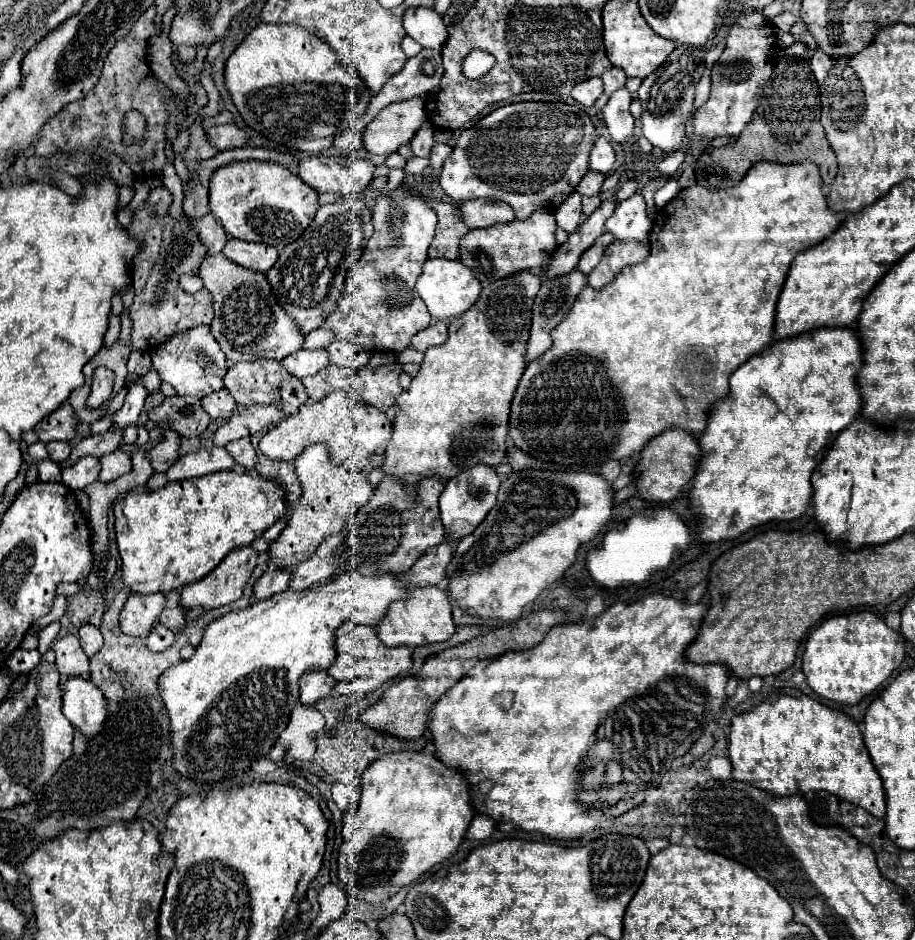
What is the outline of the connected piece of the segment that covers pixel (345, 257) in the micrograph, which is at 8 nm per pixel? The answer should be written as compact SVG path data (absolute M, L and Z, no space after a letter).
M358 196L342 198L334 204L324 204L316 212L308 230L288 244L276 266L266 272L278 304L292 316L304 334L322 326L324 318L336 310L336 302L344 294L344 280L354 254L364 250L372 236L372 212Z

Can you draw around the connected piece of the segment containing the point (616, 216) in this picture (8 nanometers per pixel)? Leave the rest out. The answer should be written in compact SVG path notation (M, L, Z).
M634 194L622 200L614 214L606 222L606 230L612 232L618 240L638 240L648 242L652 230L652 220L646 214L646 204L642 194Z

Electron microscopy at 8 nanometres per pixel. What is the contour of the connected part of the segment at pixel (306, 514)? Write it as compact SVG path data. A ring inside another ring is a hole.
M324 444L308 446L294 462L296 476L302 486L302 494L294 506L294 514L288 520L286 530L270 546L270 562L278 568L294 568L298 562L308 560L320 542L336 532L340 532L354 516L354 510L360 510L372 496L372 486L368 484L366 474L342 472L340 466L332 464L330 452Z

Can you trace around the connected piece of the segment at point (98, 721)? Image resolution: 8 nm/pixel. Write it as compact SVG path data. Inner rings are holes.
M68 678L62 690L62 714L86 740L92 740L102 730L108 716L104 694L84 678Z

